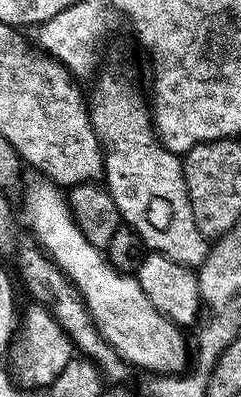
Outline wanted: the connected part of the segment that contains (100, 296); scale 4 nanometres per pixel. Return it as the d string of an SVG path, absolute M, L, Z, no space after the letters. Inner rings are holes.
M36 178L26 190L24 196L24 220L27 226L34 232L35 243L45 252L56 252L60 256L57 268L72 282L72 287L77 288L84 304L88 307L88 313L92 315L92 321L100 331L107 344L118 353L125 364L136 368L149 368L152 374L176 374L181 371L184 364L184 355L189 355L190 344L184 341L181 325L176 324L168 316L163 316L146 298L146 294L140 286L139 279L135 275L124 275L116 271L109 262L105 253L86 241L86 236L78 229L69 210L65 193L52 181Z

